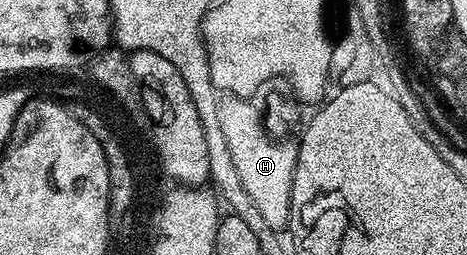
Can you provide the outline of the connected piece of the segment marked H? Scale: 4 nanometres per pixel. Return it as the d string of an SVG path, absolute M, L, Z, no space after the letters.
M230 94L220 95L218 99L217 118L241 185L253 198L253 204L261 218L265 218L265 223L270 228L283 230L291 224L291 191L299 157L298 147L294 143L283 144L287 142L272 136L267 131L264 117L251 105L250 99Z

